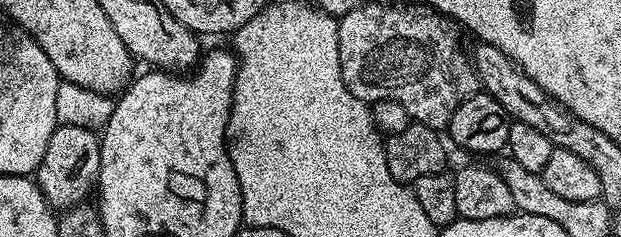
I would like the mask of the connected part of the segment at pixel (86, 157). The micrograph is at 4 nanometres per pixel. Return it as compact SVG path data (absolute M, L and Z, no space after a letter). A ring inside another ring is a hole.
M58 124L51 135L51 143L47 143L47 151L39 163L35 180L45 196L46 203L55 211L70 209L72 205L80 205L90 196L94 188L99 167L101 166L101 138L94 130L87 127Z

